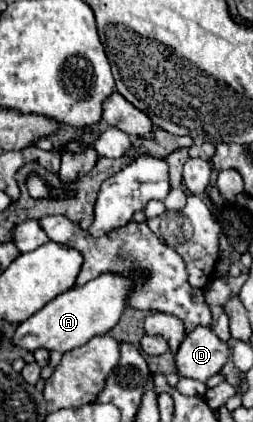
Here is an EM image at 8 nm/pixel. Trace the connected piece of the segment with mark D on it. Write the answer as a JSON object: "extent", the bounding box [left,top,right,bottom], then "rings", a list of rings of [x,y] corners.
{"extent":[174,327,230,381],"rings":[[[196,327],[188,333],[174,355],[174,365],[180,377],[208,381],[216,375],[230,355],[230,347],[222,343],[208,327]]]}

